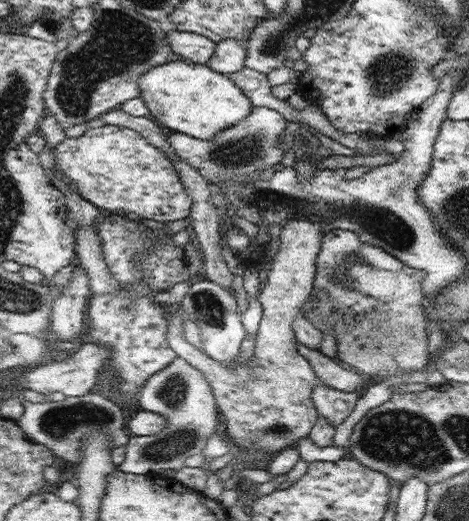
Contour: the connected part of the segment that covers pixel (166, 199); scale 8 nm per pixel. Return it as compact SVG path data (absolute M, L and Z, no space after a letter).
M106 124L88 128L77 139L65 137L54 147L57 172L66 174L88 202L114 213L129 210L141 219L163 223L189 216L192 199L173 160L131 128Z

